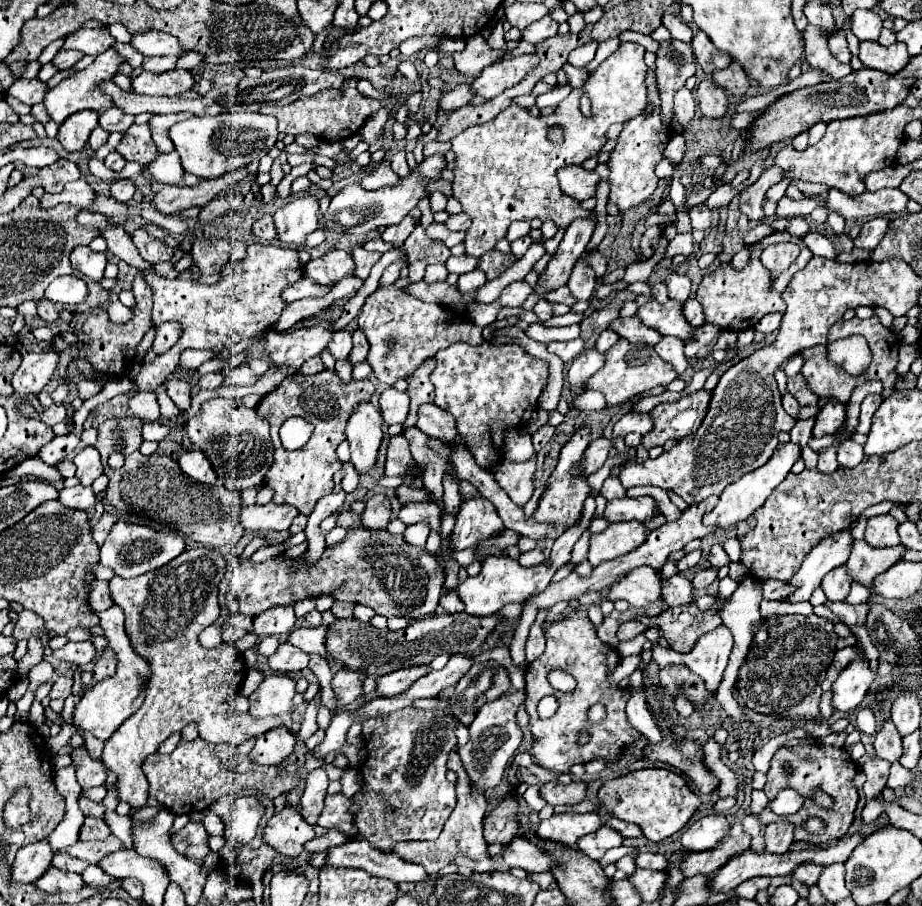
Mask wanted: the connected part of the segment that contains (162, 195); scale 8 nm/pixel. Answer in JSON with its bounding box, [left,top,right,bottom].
[152,169,248,215]

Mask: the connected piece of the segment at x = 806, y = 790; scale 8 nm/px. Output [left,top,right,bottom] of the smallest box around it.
[758,743,858,845]

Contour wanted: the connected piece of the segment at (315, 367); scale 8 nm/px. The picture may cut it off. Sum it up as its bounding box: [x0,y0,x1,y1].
[298,355,324,375]

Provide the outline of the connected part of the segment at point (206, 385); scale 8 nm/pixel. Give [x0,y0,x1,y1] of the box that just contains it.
[198,371,224,391]

